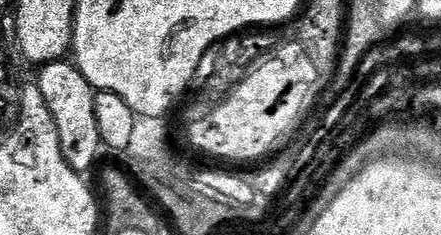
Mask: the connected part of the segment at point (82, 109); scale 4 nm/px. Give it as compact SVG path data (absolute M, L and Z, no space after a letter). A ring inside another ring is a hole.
M71 61L50 62L39 67L38 85L46 100L46 108L50 108L50 116L54 116L54 124L58 124L58 140L62 144L62 152L66 160L80 174L87 175L88 169L100 158L102 143L98 132L98 119L94 116L94 100L97 91L82 76L82 72Z

